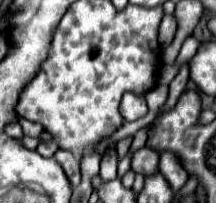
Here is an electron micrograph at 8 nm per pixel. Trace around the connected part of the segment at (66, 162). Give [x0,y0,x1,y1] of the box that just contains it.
[53,149,81,187]

